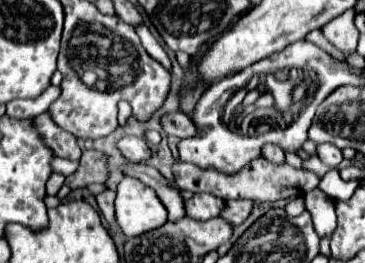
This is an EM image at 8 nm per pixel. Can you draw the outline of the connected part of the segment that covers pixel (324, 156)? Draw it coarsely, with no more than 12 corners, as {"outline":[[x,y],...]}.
{"outline":[[330,144],[318,146],[318,156],[328,168],[344,160],[342,150]]}

